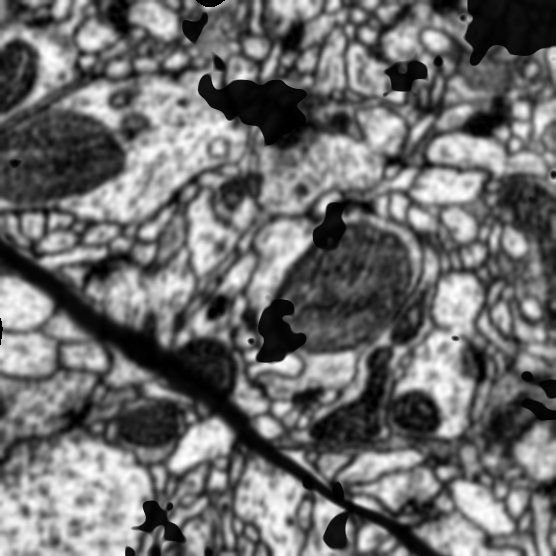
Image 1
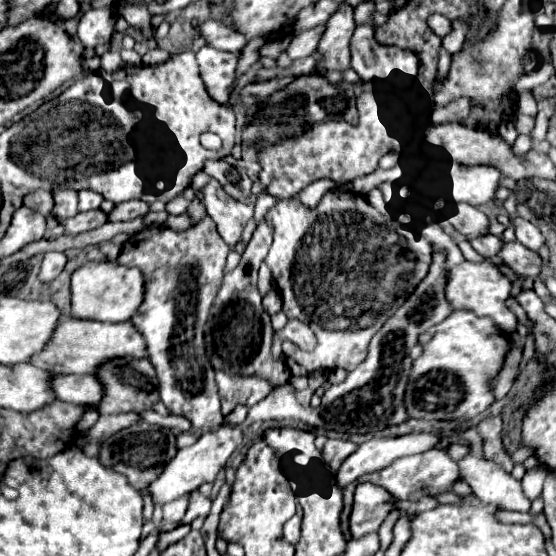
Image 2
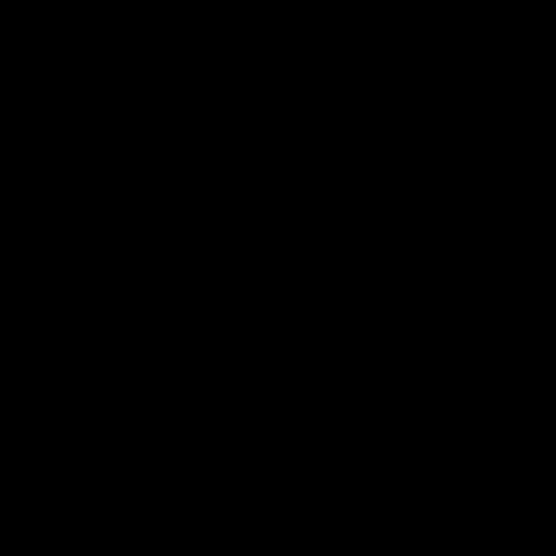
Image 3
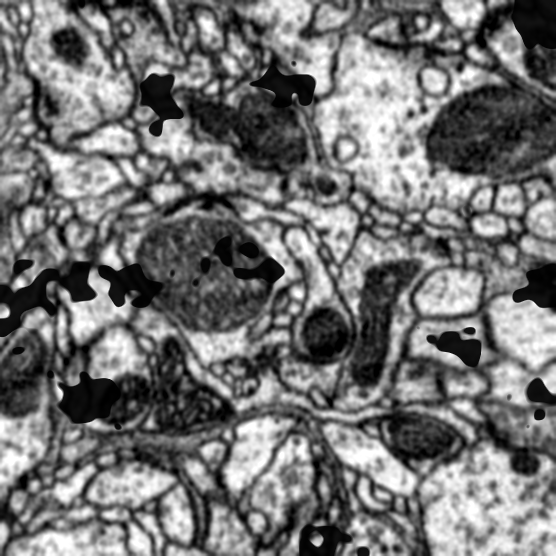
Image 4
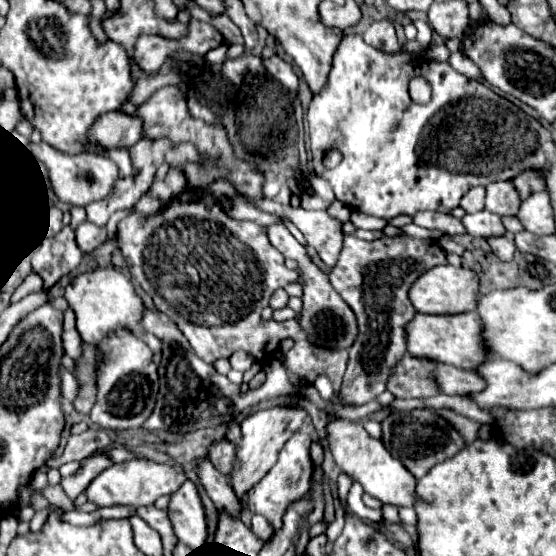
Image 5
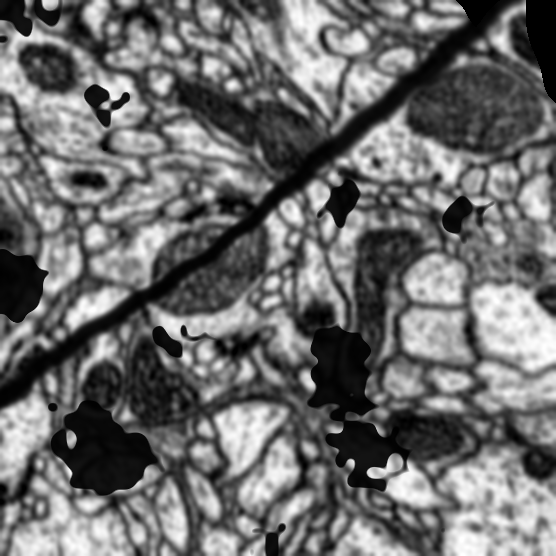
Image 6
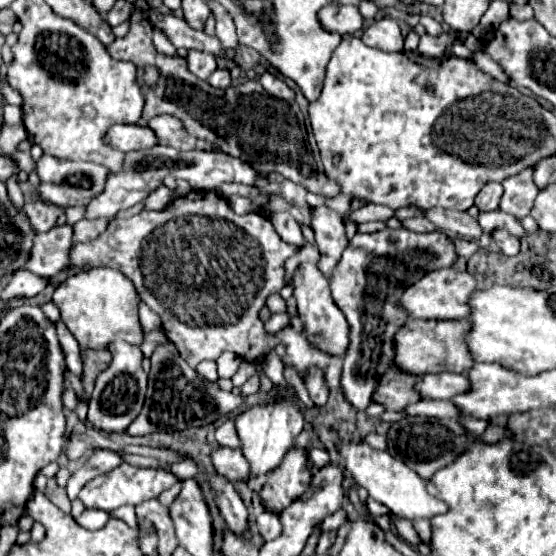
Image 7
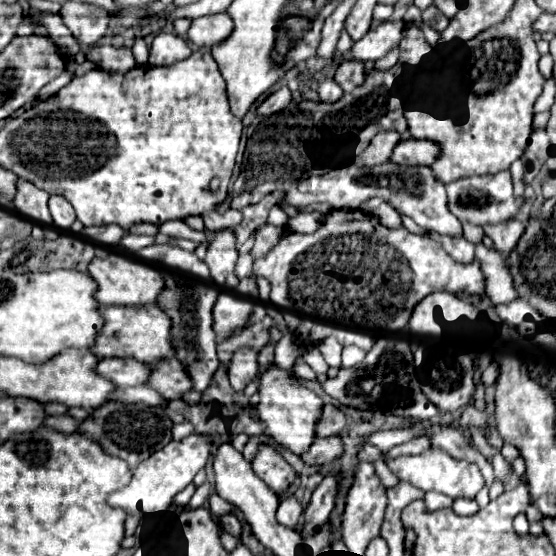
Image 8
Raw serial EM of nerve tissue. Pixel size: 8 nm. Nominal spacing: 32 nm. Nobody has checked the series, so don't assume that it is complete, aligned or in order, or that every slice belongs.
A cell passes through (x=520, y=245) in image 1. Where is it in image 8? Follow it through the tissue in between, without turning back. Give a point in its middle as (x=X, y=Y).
(x=505, y=238)

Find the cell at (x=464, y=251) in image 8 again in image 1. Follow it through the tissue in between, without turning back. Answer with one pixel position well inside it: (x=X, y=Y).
(x=473, y=257)

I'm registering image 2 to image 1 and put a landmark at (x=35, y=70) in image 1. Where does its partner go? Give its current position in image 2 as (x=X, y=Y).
(x=48, y=62)

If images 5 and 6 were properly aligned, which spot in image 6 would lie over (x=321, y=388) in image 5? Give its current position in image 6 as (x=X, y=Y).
(x=306, y=386)

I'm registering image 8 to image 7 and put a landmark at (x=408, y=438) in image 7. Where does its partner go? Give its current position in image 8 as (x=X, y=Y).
(x=150, y=426)

